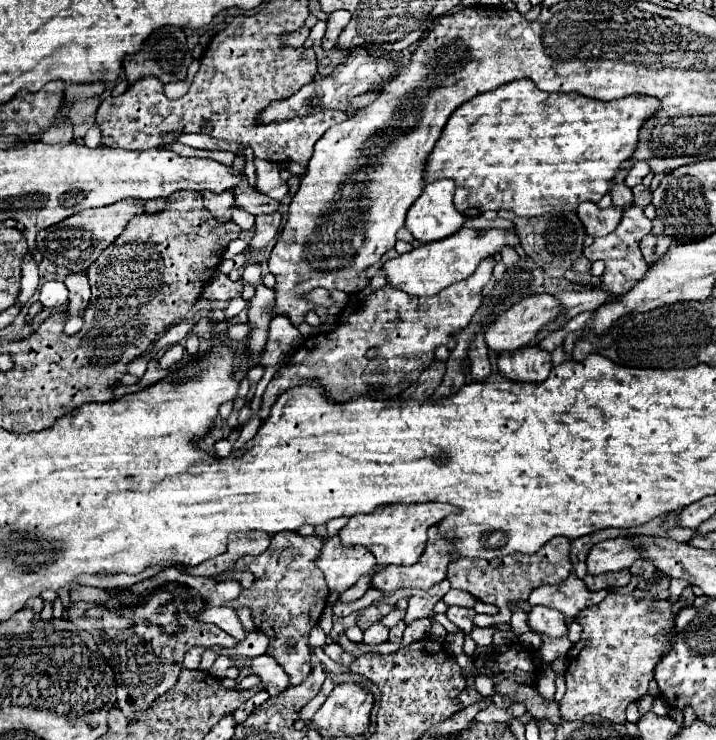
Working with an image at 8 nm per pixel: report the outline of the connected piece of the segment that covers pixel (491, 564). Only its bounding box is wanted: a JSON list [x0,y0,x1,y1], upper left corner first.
[447,537,571,609]

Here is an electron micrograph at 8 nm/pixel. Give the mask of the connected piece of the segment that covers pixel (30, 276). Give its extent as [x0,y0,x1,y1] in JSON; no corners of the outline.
[17,257,39,309]

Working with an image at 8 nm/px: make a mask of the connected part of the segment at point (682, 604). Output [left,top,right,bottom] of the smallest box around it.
[673,587,695,614]

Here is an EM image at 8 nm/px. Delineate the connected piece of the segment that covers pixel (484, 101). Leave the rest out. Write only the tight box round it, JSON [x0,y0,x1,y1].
[425,79,659,217]

